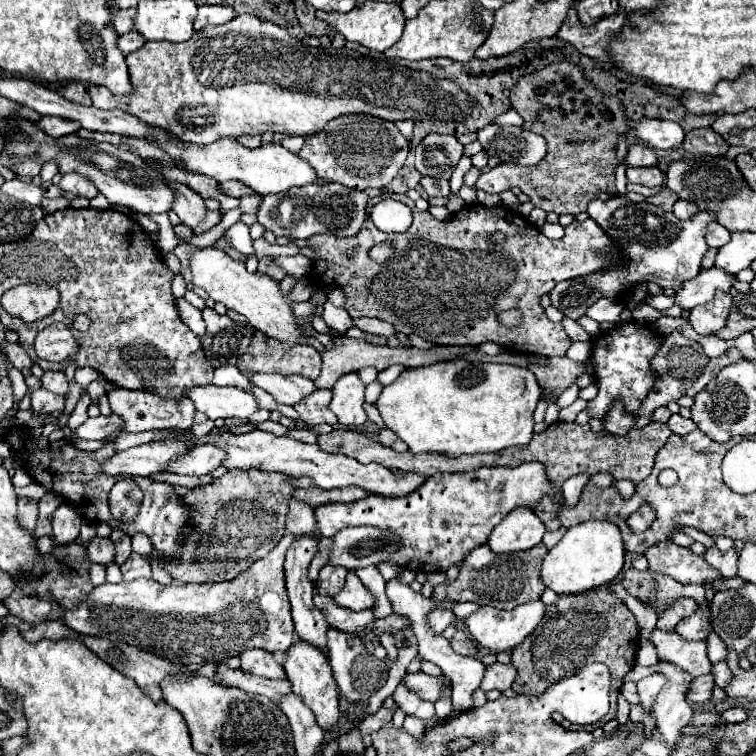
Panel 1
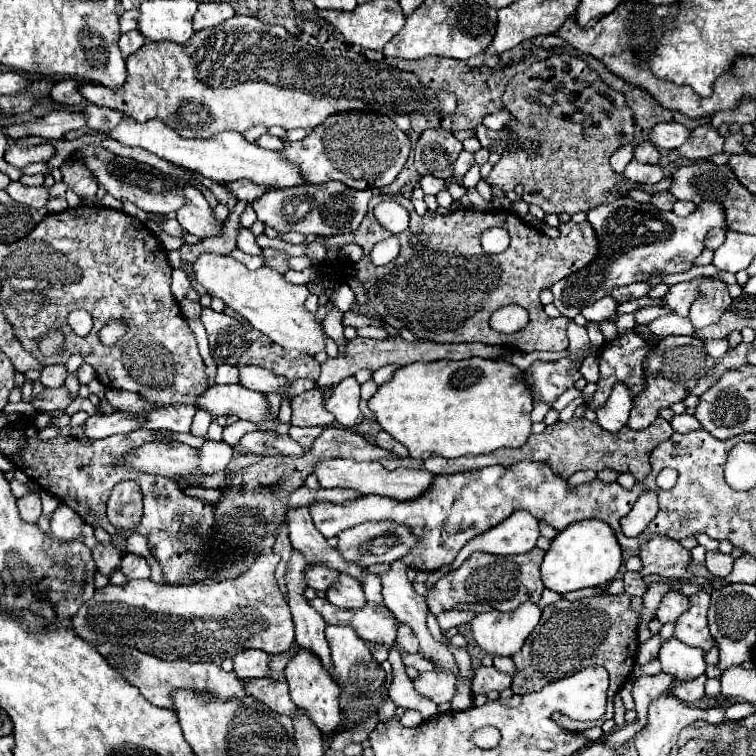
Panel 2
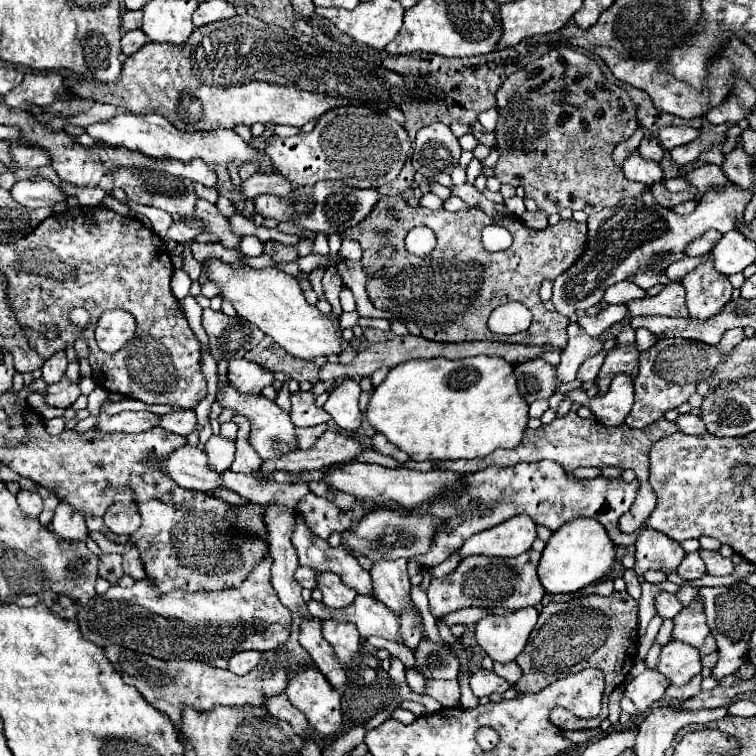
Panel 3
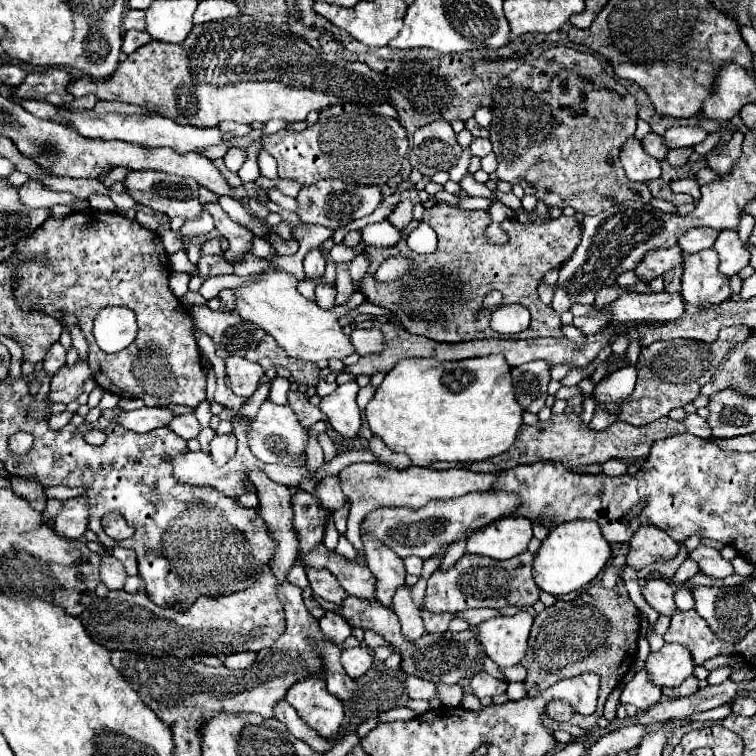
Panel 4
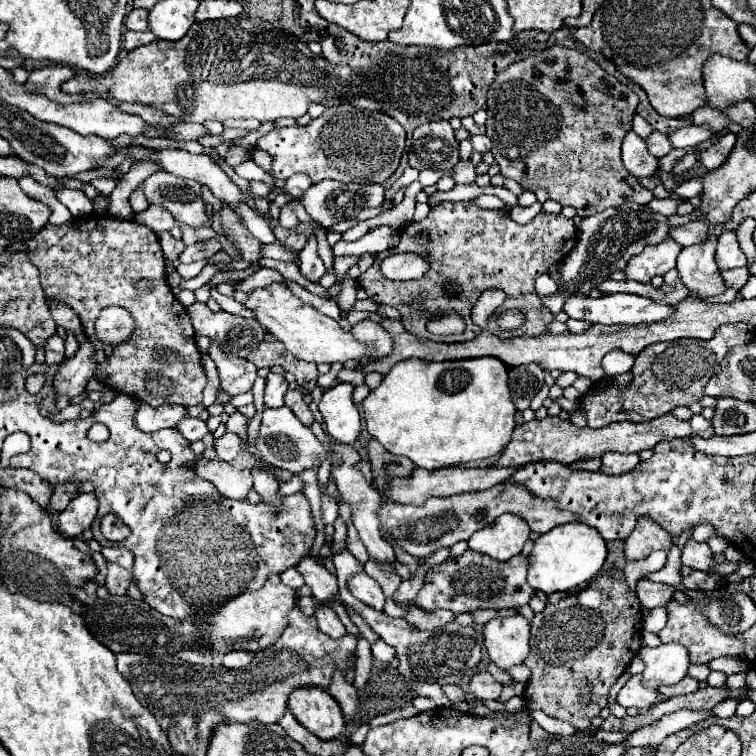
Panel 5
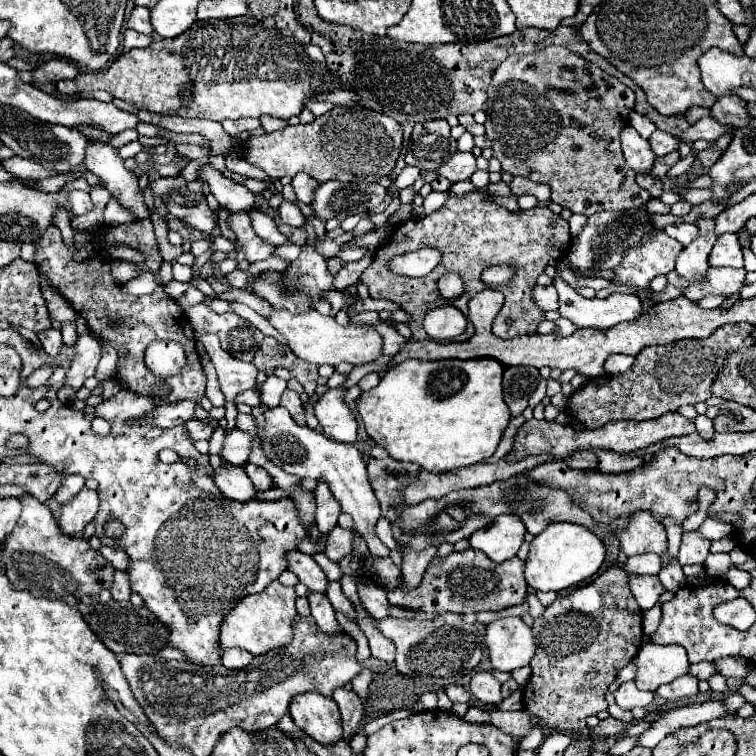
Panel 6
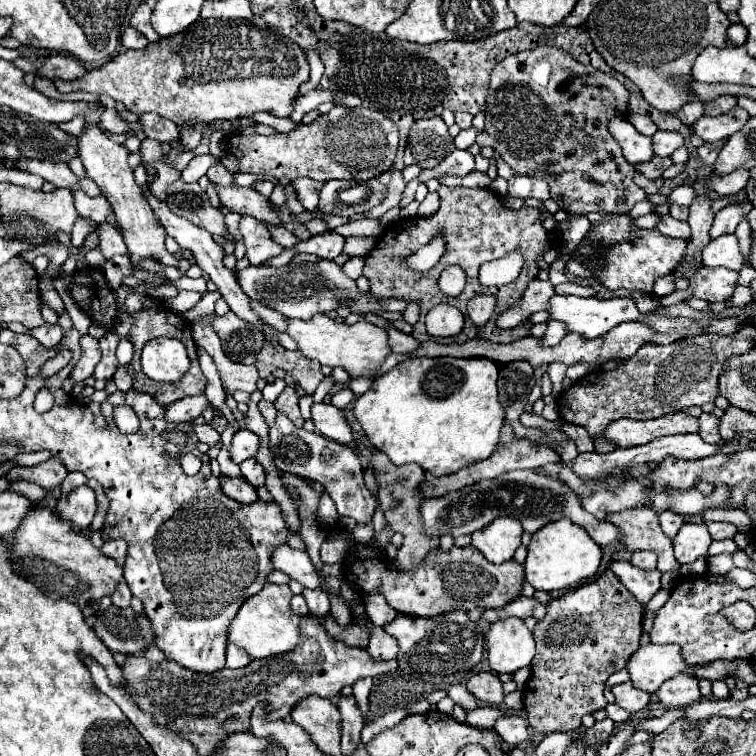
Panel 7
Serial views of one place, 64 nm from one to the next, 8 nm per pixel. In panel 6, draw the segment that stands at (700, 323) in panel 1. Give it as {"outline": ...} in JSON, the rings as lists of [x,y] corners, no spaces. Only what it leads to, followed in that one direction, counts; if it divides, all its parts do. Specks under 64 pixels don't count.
{"outline":[[[712,218],[698,220],[696,226],[700,228],[700,236],[690,246],[686,246],[676,258],[676,272],[690,284],[706,280],[706,272],[710,268],[708,252],[712,252],[712,244],[716,244]]]}

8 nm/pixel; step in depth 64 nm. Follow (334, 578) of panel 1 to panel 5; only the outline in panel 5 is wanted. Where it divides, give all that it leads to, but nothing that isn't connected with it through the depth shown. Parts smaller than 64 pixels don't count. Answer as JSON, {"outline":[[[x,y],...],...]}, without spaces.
{"outline":[[[296,566],[288,568],[286,572],[282,572],[280,578],[282,578],[282,582],[284,582],[286,586],[290,586],[290,588],[302,588],[302,586],[304,586],[304,578],[302,578],[300,572],[296,570]]]}

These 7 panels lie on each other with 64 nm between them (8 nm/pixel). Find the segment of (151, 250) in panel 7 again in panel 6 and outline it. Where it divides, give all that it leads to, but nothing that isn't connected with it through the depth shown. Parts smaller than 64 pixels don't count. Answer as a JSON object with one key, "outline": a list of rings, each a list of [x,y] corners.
{"outline":[[[92,140],[92,146],[86,150],[86,168],[96,174],[104,188],[118,196],[122,206],[126,206],[136,220],[144,220],[148,216],[148,208],[144,204],[144,198],[138,190],[138,180],[132,176],[130,170],[124,168],[124,160],[118,156],[118,150],[102,144],[98,140]]]}

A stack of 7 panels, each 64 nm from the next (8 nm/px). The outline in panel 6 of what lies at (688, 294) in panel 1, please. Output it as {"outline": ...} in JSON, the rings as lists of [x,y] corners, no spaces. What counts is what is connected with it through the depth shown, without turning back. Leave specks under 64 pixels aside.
{"outline":[[[550,264],[546,268],[546,274],[554,280],[554,286],[558,290],[558,300],[560,300],[560,308],[558,312],[562,314],[562,318],[568,318],[572,320],[578,328],[612,328],[614,324],[620,322],[632,322],[638,320],[640,316],[644,316],[644,308],[642,308],[642,300],[634,294],[610,294],[608,298],[592,298],[592,300],[586,300],[584,296],[580,296],[574,288],[570,288],[560,276],[558,272],[554,270],[554,266]]]}

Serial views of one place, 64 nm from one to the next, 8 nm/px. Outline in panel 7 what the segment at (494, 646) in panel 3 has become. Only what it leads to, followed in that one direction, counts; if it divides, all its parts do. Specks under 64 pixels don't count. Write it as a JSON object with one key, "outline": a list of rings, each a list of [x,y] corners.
{"outline":[[[506,618],[494,622],[488,630],[486,642],[488,662],[496,674],[514,674],[516,670],[530,666],[536,654],[534,636],[520,618]]]}

